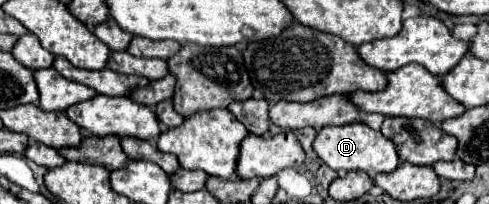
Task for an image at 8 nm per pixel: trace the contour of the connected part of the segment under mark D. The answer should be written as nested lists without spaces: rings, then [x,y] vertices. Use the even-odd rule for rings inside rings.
[[[363,123],[319,129],[313,141],[313,149],[335,171],[359,169],[373,177],[375,173],[391,173],[399,165],[399,157],[391,141],[387,141],[387,137],[383,137],[379,131],[373,131]]]

